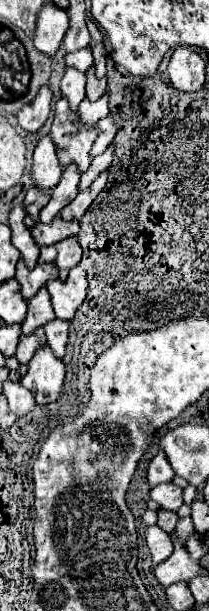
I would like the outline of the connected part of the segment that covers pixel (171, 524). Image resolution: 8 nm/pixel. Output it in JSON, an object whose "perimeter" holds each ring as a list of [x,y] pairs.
{"perimeter":[[[159,510],[159,520],[157,520],[157,526],[161,526],[167,534],[171,534],[175,530],[175,524],[177,524],[179,516],[175,512],[167,512],[167,510]]]}

